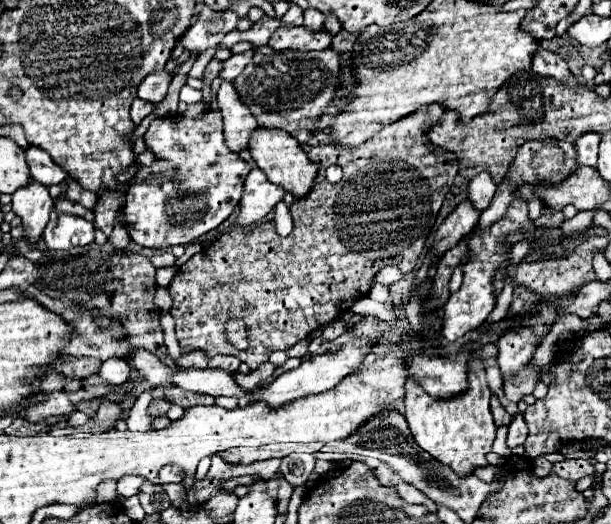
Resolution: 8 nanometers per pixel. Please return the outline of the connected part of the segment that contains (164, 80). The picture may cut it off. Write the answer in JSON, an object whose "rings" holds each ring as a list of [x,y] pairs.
{"rings":[[[157,71],[157,73],[151,73],[149,77],[145,77],[145,81],[139,85],[139,97],[143,101],[149,101],[153,105],[161,103],[167,95],[167,89],[169,89],[169,83],[171,83],[171,75],[167,71]]]}

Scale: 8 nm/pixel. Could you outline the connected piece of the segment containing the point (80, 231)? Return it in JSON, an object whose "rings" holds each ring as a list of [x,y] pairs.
{"rings":[[[51,211],[51,219],[45,227],[43,241],[49,251],[69,251],[73,247],[85,247],[93,243],[93,223],[71,213]]]}

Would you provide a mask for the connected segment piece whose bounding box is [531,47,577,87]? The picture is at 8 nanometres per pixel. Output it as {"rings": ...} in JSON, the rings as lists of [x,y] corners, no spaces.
{"rings":[[[539,47],[539,49],[533,53],[533,65],[531,65],[531,69],[533,69],[535,73],[539,73],[539,75],[553,77],[553,79],[557,79],[557,81],[561,81],[561,83],[567,83],[567,85],[571,85],[571,87],[577,85],[577,81],[575,81],[575,77],[571,75],[565,59],[563,59],[561,55],[557,55],[557,53],[553,53],[553,51],[543,49],[543,47]]]}

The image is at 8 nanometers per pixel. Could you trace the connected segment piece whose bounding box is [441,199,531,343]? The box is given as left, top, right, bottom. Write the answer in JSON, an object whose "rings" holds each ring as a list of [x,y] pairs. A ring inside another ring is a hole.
{"rings":[[[513,199],[513,203],[509,205],[507,213],[501,217],[501,221],[493,223],[493,227],[489,227],[491,231],[475,231],[469,241],[467,241],[467,247],[469,247],[469,261],[463,265],[463,271],[465,271],[465,277],[463,277],[463,285],[457,293],[453,293],[449,297],[449,301],[445,303],[443,307],[443,319],[441,319],[441,335],[447,339],[447,341],[455,341],[459,337],[463,337],[465,333],[477,329],[485,319],[487,315],[491,313],[491,309],[495,307],[495,297],[493,297],[493,275],[497,273],[497,265],[501,265],[507,255],[509,255],[509,249],[511,249],[511,243],[505,243],[505,235],[511,233],[511,231],[517,231],[521,229],[521,225],[529,223],[529,215],[527,215],[527,205],[521,201],[521,199]]]}

